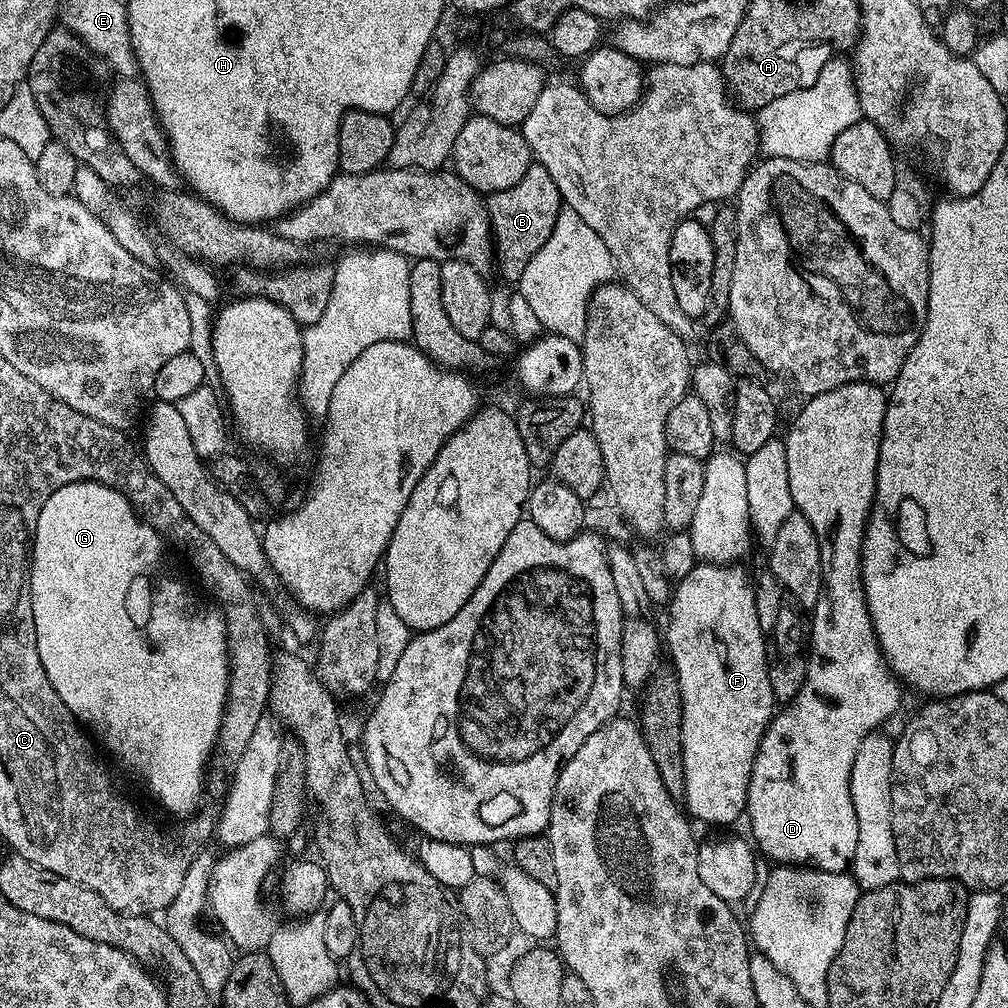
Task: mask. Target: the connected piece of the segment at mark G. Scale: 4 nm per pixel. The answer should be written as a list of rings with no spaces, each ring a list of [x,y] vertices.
[[[89,480],[82,482],[74,482],[70,486],[62,486],[62,490],[54,490],[54,494],[50,494],[50,498],[46,498],[46,506],[42,506],[42,514],[38,514],[38,526],[36,527],[36,538],[32,542],[32,609],[34,610],[34,630],[36,631],[36,645],[38,646],[38,658],[42,658],[42,666],[46,670],[46,681],[57,692],[59,698],[65,703],[68,711],[72,712],[76,720],[79,721],[85,729],[94,731],[100,735],[102,743],[108,747],[108,752],[114,759],[120,763],[120,768],[125,773],[131,774],[135,779],[140,779],[146,787],[152,791],[152,796],[165,808],[168,812],[192,812],[195,813],[196,807],[200,804],[200,795],[204,792],[204,767],[208,764],[208,755],[214,752],[220,739],[220,723],[224,721],[224,703],[228,697],[228,673],[230,671],[230,661],[228,658],[228,623],[224,621],[224,616],[215,603],[207,602],[203,604],[186,585],[174,577],[168,576],[168,572],[164,569],[164,548],[166,549],[166,541],[160,533],[152,529],[148,521],[133,508],[130,501],[124,497],[124,493],[114,490],[105,484],[95,484]]]

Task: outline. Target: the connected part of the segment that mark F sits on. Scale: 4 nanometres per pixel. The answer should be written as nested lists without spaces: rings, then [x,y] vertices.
[[[700,562],[675,585],[668,610],[666,652],[672,655],[670,664],[680,687],[686,812],[689,817],[708,824],[732,824],[745,815],[754,758],[777,707],[770,690],[770,655],[764,645],[766,633],[758,624],[755,609],[755,587],[740,566]]]

